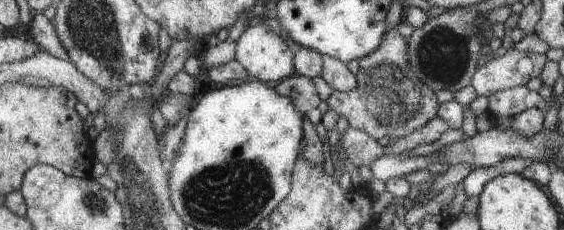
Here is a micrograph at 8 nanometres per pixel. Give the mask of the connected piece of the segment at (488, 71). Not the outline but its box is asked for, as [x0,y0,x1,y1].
[470,48,548,98]

